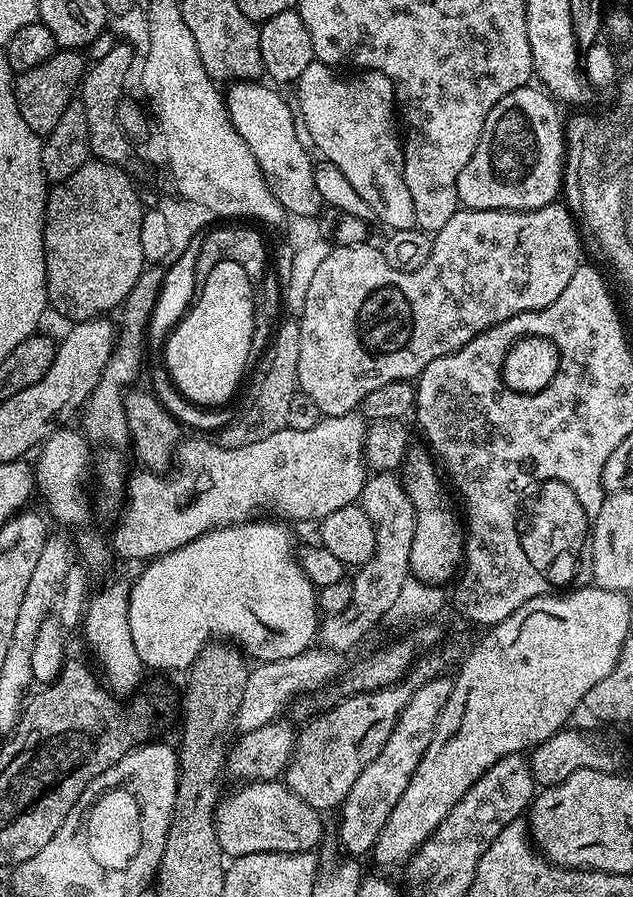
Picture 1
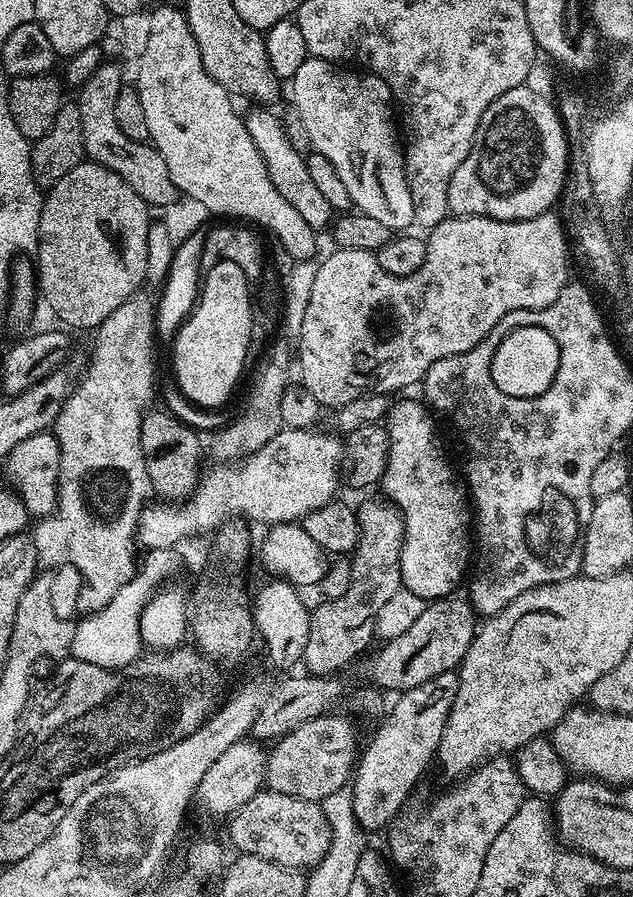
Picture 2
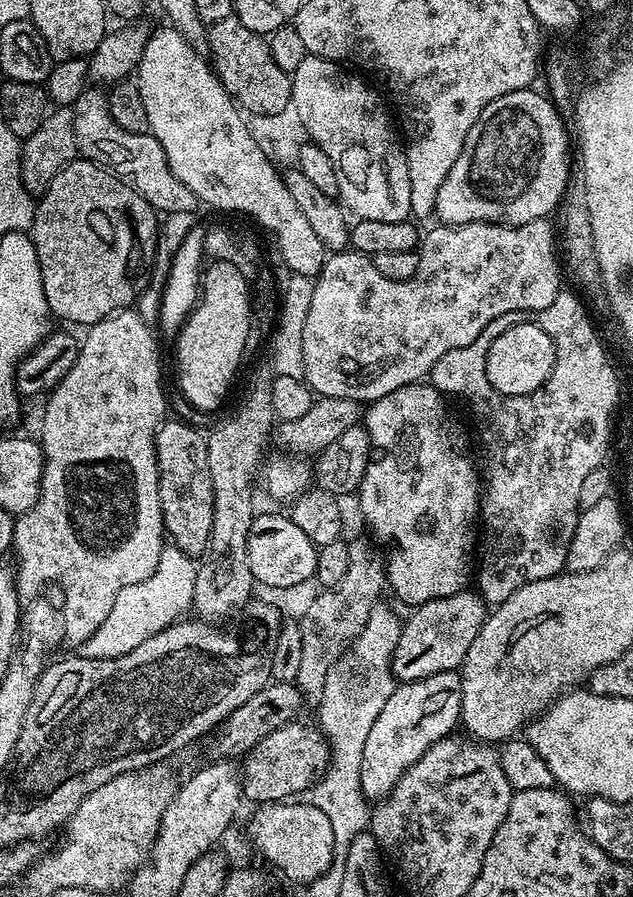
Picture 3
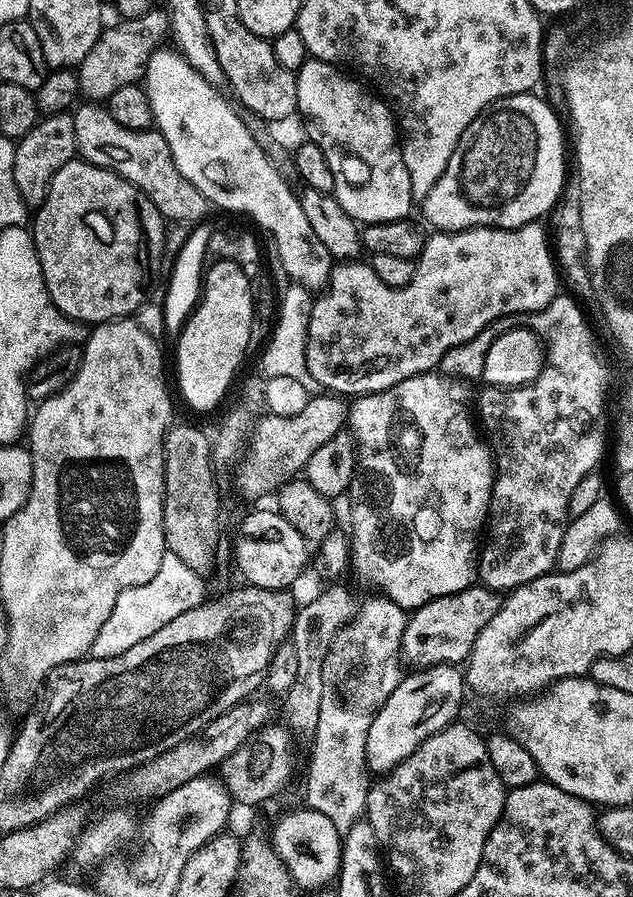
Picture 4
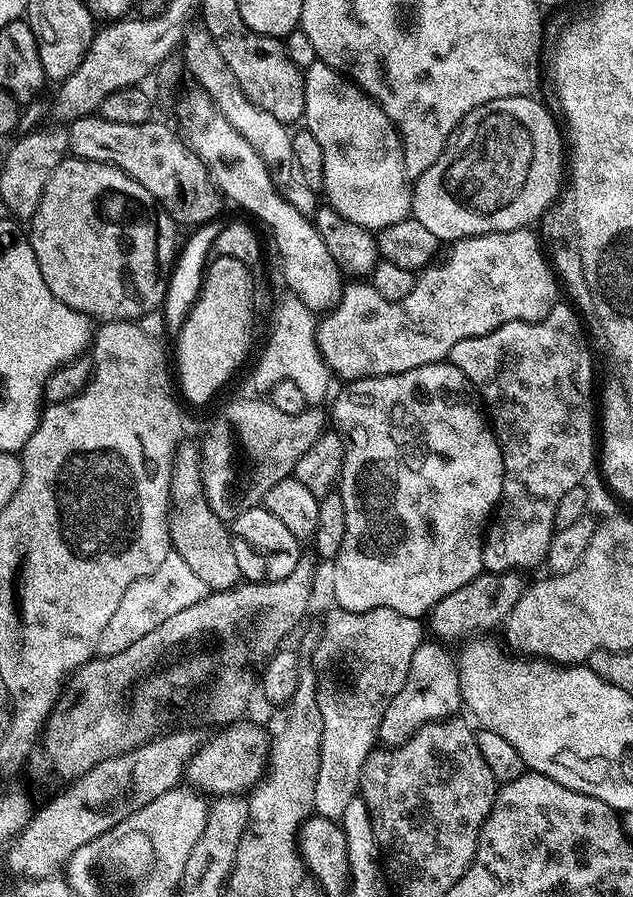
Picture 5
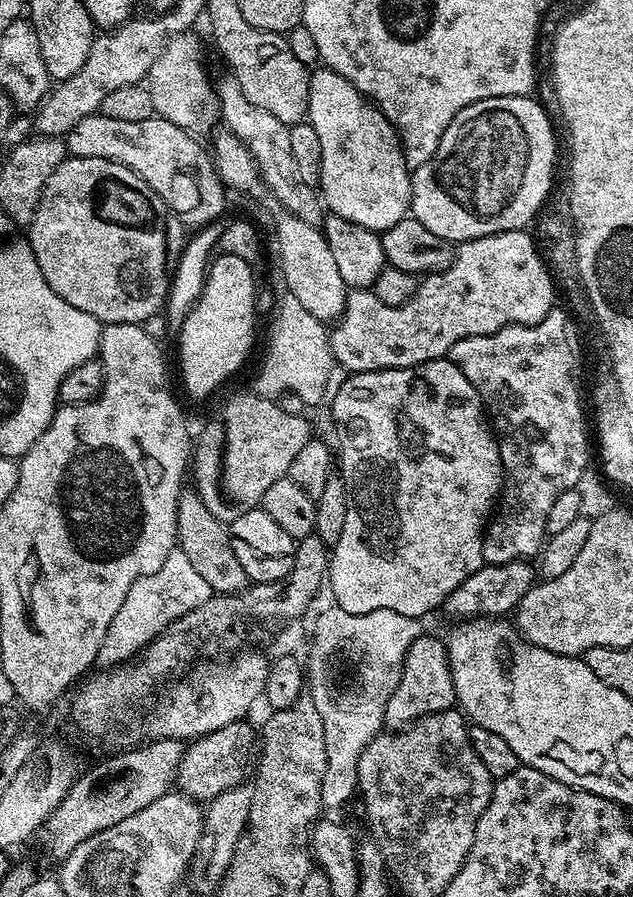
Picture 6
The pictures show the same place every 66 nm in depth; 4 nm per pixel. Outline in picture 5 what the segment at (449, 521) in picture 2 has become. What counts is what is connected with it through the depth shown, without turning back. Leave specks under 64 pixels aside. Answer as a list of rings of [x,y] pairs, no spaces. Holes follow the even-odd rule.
[[[441,362],[441,363],[439,363],[439,364],[427,364],[427,365],[426,365],[426,366],[418,366],[418,367],[417,367],[417,368],[415,368],[415,369],[414,369],[414,370],[406,370],[406,371],[405,371],[405,372],[399,372],[399,373],[398,373],[398,374],[394,374],[394,375],[393,375],[393,376],[375,376],[375,377],[374,377],[374,378],[372,378],[372,379],[366,379],[366,380],[354,380],[354,381],[351,381],[351,382],[348,382],[348,383],[345,383],[345,384],[344,384],[344,385],[343,385],[343,387],[344,387],[344,389],[342,389],[342,390],[341,390],[341,392],[340,392],[340,393],[338,393],[338,394],[337,394],[337,396],[336,396],[336,401],[334,401],[334,402],[333,402],[333,404],[332,404],[332,412],[331,412],[331,408],[330,408],[330,420],[331,420],[331,423],[332,423],[332,420],[333,420],[333,422],[334,422],[334,423],[336,423],[336,424],[333,424],[333,425],[334,425],[334,428],[335,428],[335,431],[337,431],[337,432],[339,432],[339,433],[340,433],[340,437],[342,437],[342,438],[343,438],[343,439],[344,439],[344,442],[345,442],[345,446],[344,446],[344,461],[343,461],[343,462],[342,462],[342,474],[341,474],[341,475],[340,475],[340,482],[339,482],[339,485],[338,485],[338,491],[339,491],[339,494],[340,494],[340,497],[341,497],[341,498],[342,498],[342,506],[343,506],[343,507],[344,507],[344,509],[345,509],[345,510],[346,510],[346,538],[342,538],[342,550],[341,550],[341,551],[340,551],[340,552],[339,552],[339,553],[338,553],[338,555],[336,555],[336,559],[335,559],[335,561],[334,561],[334,567],[336,567],[336,569],[334,569],[334,570],[333,570],[333,572],[332,572],[332,596],[333,596],[333,598],[334,598],[334,599],[336,599],[336,600],[337,600],[337,602],[335,602],[335,603],[336,603],[336,604],[337,604],[337,605],[339,605],[339,607],[340,607],[340,608],[341,608],[341,609],[344,609],[344,610],[346,610],[346,611],[350,611],[350,612],[364,612],[364,611],[370,611],[370,610],[374,610],[374,609],[375,609],[375,608],[378,608],[378,607],[390,607],[390,608],[391,608],[391,609],[392,609],[392,610],[396,610],[396,611],[397,611],[397,612],[398,612],[398,613],[399,613],[399,614],[404,614],[404,615],[408,615],[408,616],[412,616],[412,617],[417,617],[417,618],[424,618],[424,617],[427,617],[427,616],[428,616],[428,615],[429,615],[429,613],[431,613],[431,611],[432,611],[432,608],[433,608],[433,607],[434,607],[434,605],[435,605],[435,604],[437,604],[437,603],[438,603],[438,602],[442,602],[442,598],[446,598],[446,594],[454,594],[454,590],[458,590],[458,589],[459,589],[459,588],[461,588],[461,587],[462,587],[462,586],[466,586],[466,582],[470,582],[470,581],[471,581],[471,580],[473,580],[473,578],[474,578],[474,577],[476,577],[476,576],[478,576],[478,575],[481,575],[481,573],[483,573],[483,572],[484,572],[484,537],[485,537],[485,535],[486,535],[486,525],[487,525],[487,524],[488,524],[488,523],[489,523],[489,520],[490,520],[490,517],[491,517],[491,516],[492,516],[492,515],[493,515],[493,513],[495,513],[495,510],[496,510],[496,506],[497,506],[497,504],[499,504],[499,503],[500,503],[500,497],[501,497],[501,496],[502,496],[502,486],[503,486],[503,485],[504,485],[504,459],[503,459],[503,458],[502,458],[502,450],[501,450],[501,449],[500,449],[500,443],[499,443],[499,442],[498,442],[498,441],[496,441],[496,433],[495,433],[495,432],[493,432],[493,431],[492,431],[492,429],[491,429],[491,427],[490,427],[490,424],[489,424],[489,421],[488,421],[488,420],[487,420],[487,419],[486,419],[486,416],[485,416],[485,421],[484,421],[484,416],[483,416],[483,414],[482,414],[482,413],[480,413],[480,400],[479,400],[479,398],[478,398],[478,397],[476,397],[476,392],[477,392],[477,393],[478,393],[478,388],[477,388],[477,385],[475,385],[475,384],[472,384],[472,383],[471,383],[471,382],[470,382],[470,378],[466,378],[466,374],[462,374],[462,370],[458,370],[458,366],[454,366],[454,365],[453,365],[453,364],[450,364],[450,363],[447,363],[447,362]]]

